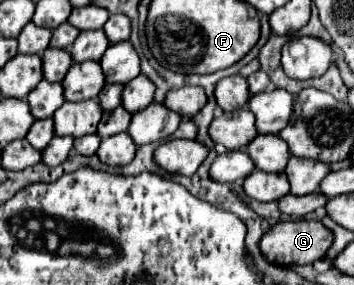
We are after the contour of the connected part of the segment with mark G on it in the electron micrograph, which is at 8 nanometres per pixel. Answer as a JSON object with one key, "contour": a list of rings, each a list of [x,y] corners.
{"contour":[[[293,220],[293,222],[279,222],[275,224],[263,238],[261,238],[261,252],[269,262],[277,262],[281,266],[297,266],[297,264],[313,264],[315,260],[323,258],[325,252],[333,244],[333,232],[323,226],[321,220]]]}

